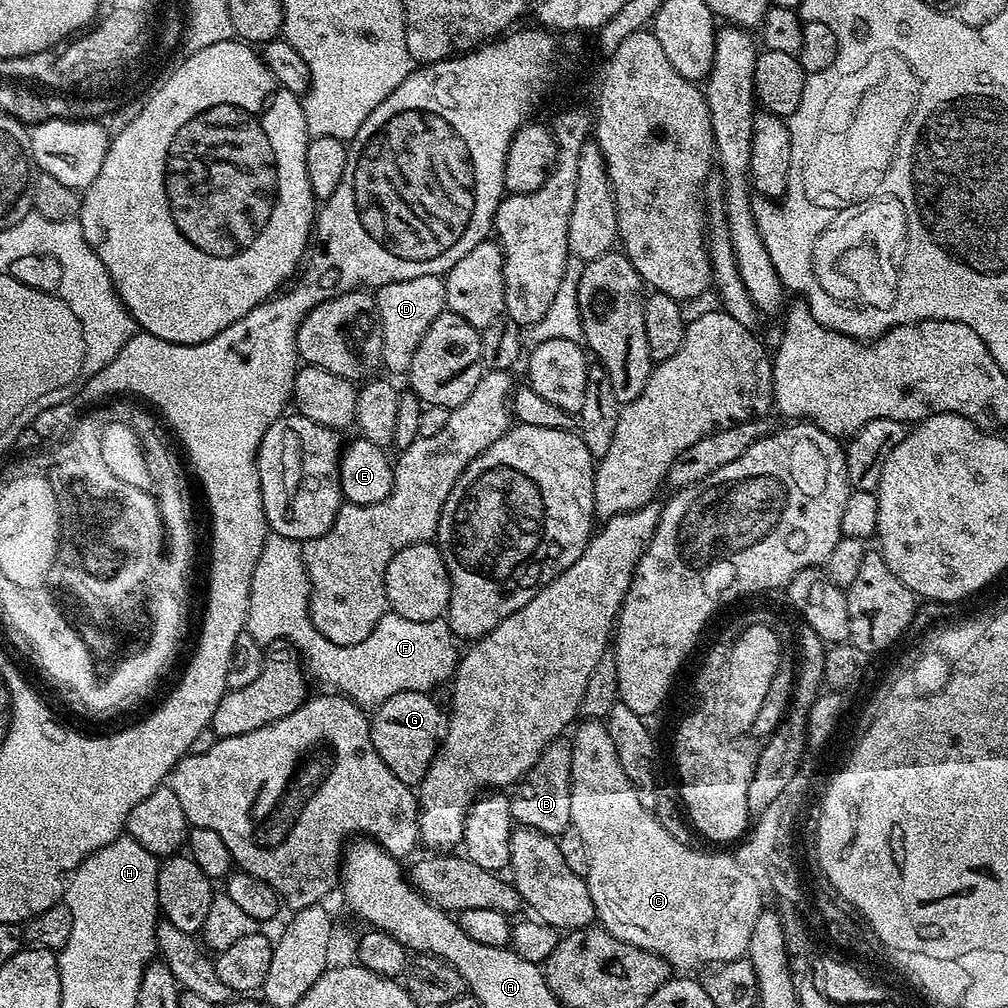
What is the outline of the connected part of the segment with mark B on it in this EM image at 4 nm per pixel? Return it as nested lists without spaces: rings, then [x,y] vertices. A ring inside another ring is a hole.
[[[567,739],[551,740],[542,750],[538,762],[515,785],[511,793],[512,819],[517,825],[533,828],[547,836],[560,837],[572,823],[570,790],[572,789],[572,745]]]

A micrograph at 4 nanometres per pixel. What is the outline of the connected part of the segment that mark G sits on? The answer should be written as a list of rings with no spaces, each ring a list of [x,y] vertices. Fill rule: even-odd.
[[[399,692],[377,704],[370,716],[370,742],[374,742],[378,758],[386,762],[386,770],[390,770],[394,778],[409,786],[418,786],[424,781],[442,736],[442,712],[440,716],[440,708],[432,698],[426,692]]]

